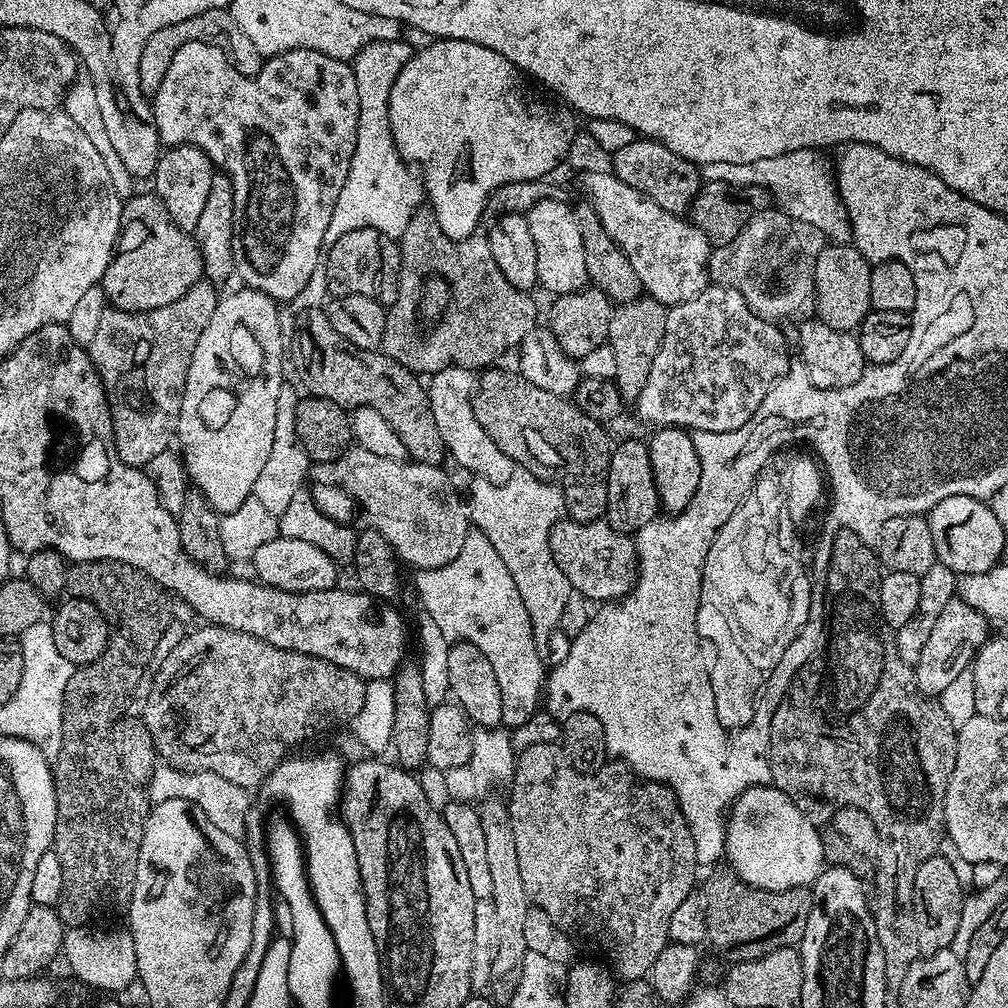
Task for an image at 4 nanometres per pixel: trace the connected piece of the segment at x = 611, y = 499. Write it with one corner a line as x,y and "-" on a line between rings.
643,439
624,440
621,444
619,441
612,449
606,473
606,523
619,532
635,534
642,526
657,519
660,511
660,499
654,486
654,470
650,466
647,443

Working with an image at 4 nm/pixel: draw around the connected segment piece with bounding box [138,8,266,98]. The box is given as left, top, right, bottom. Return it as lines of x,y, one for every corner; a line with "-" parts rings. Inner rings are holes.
222,8
206,10
194,18
186,18
182,22
162,26
162,30
158,30
158,34
154,34
148,39
148,45
142,50
138,65
140,91
145,96
149,98
155,96
158,86
162,86
162,78
166,74
174,54
178,50
182,50
182,46
186,46
186,42
195,40
207,40
215,44
217,48
224,49
228,60
244,76
256,76
264,66
265,56
258,50
258,46
254,46
254,42
250,42
250,38
246,38
246,34
242,34
238,20
232,17
231,11

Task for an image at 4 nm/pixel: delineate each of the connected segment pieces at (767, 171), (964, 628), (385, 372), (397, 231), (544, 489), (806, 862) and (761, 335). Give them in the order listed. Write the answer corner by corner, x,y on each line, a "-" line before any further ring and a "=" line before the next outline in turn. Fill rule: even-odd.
815,148
794,150
774,158
762,158
758,162
735,164
734,162
714,162
702,168
705,181
717,180
723,184
735,184
737,188
762,188
772,192
781,200
789,216
802,222
818,226
818,230
829,241
846,244
851,241
852,227
840,201
836,189
833,165
-
772,191
772,192
771,192
=
958,598
946,602
946,610
938,614
938,622
934,622
934,630
930,632
930,639
922,650
922,658
914,666
916,685
918,690
926,697
938,698
958,674
969,671
970,665
976,659
980,647
990,638
990,621
978,610
966,606
=
323,307
308,308
297,318
296,348
300,351
300,364
304,367
304,384
309,388
307,391
311,395
326,398
345,410
361,408
362,406
370,406
370,410
378,410
378,414
382,414
382,418
386,418
386,422
390,422
390,426
394,426
398,438
402,438
402,446
406,446
408,456
415,463
437,466
445,463
443,460
446,460
446,449
438,434
434,414
426,402
421,385
419,388
412,381
415,380
413,373
409,372
407,368
394,362
389,356
385,356
383,351
359,348
346,342
346,338
342,338
342,334
338,334
338,330
334,330
334,326
330,326
330,318
=
402,38
379,40
368,42
366,47
353,57
352,73
357,83
359,100
356,149
350,158
350,170
346,174
342,194
338,194
338,202
334,202
334,214
323,239
325,247
338,242
343,234
359,228
373,228
382,234
398,238
425,199
421,177
409,167
396,149
388,117
390,90
413,51
=
527,470
513,471
510,482
505,484
491,484
479,478
471,482
468,496
466,492
471,523
490,538
502,562
506,562
506,570
510,570
514,586
518,586
518,594
522,594
522,602
526,602
534,642
544,654
550,636
560,627
560,619
572,591
571,582
562,570
558,570
548,545
548,529
562,516
563,491
555,483
540,480
=
783,792
776,808
788,808
788,816
726,816
726,860
731,871
751,888
781,892
811,885
825,867
821,829
812,825
805,809
=
709,286
693,300
671,305
662,346
650,366
642,394
634,401
637,414
648,424
692,432
729,432
746,426
768,391
789,375
788,340
776,328
773,321
752,311
738,290
727,286

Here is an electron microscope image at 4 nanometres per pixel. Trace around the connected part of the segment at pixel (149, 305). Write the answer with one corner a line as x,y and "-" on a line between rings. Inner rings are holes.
155,191
125,199
120,214
120,235
102,287
105,301
123,312
149,312
178,302
204,275
204,259
195,239
172,221

